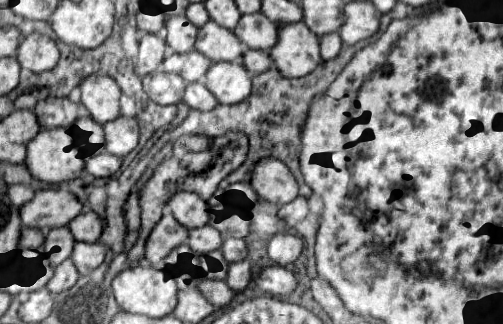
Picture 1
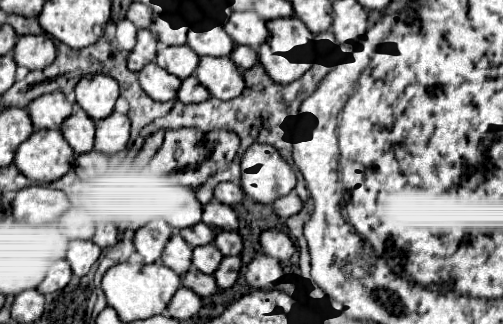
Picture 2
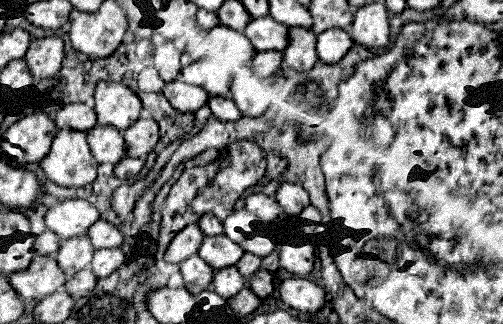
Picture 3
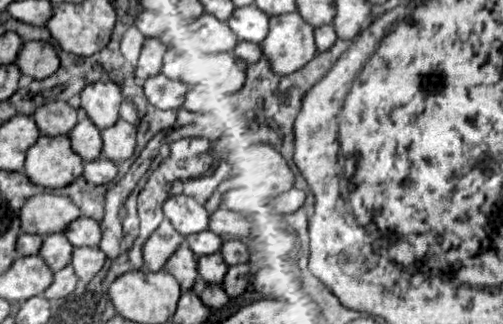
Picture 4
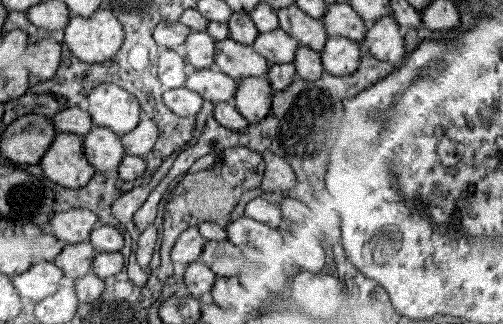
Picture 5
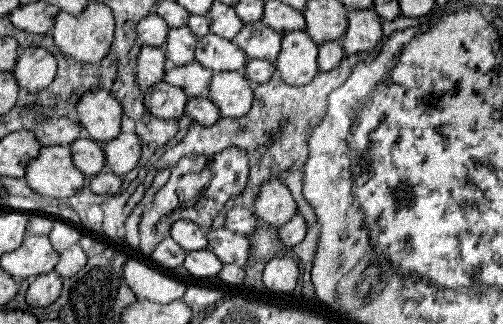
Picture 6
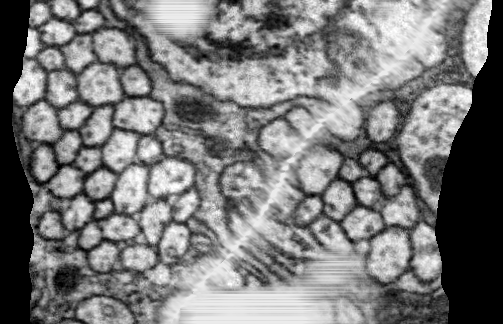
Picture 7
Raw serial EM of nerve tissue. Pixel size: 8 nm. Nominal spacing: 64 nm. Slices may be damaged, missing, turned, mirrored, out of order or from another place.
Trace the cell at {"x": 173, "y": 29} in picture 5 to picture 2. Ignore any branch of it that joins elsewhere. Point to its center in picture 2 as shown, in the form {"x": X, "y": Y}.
{"x": 140, "y": 15}

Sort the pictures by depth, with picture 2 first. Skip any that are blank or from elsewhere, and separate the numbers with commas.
2, 4, 1, 6, 7, 3, 5

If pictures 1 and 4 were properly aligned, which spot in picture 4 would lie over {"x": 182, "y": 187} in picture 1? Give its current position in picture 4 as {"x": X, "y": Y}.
{"x": 185, "y": 194}

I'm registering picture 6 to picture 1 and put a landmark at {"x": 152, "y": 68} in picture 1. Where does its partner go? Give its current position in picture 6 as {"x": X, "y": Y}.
{"x": 149, "y": 80}

